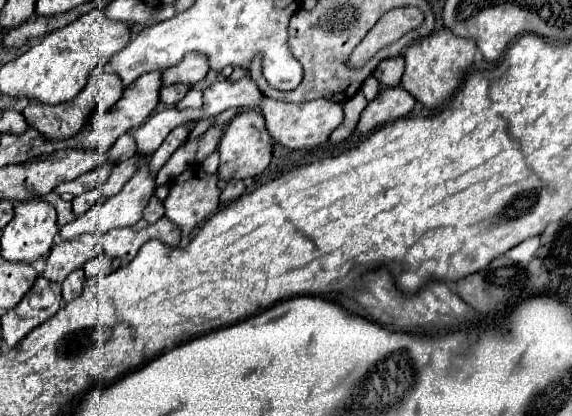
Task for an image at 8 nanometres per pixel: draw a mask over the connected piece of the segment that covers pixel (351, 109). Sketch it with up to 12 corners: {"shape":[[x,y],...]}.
{"shape":[[353,96],[343,104],[345,120],[331,134],[331,144],[351,136],[367,98]]}

